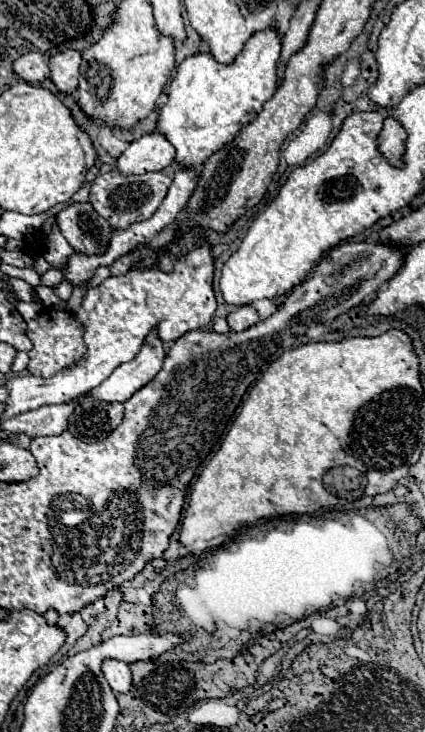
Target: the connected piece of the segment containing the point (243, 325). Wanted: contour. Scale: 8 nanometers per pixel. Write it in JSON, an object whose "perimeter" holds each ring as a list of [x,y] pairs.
{"perimeter":[[[240,306],[228,314],[228,324],[230,324],[230,330],[234,332],[242,332],[258,322],[260,322],[260,314],[254,306]]]}

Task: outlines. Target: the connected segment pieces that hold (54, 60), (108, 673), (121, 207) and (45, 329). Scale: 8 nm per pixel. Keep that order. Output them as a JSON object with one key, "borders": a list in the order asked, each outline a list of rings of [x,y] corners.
{"borders":[[[[74,50],[60,52],[50,58],[50,78],[56,84],[60,94],[68,96],[76,92],[80,62],[82,62],[82,56],[80,52],[74,52]]],[[[106,658],[102,666],[102,674],[114,692],[128,692],[132,688],[132,672],[128,664],[122,660]]],[[[118,170],[98,174],[90,182],[90,198],[88,202],[94,206],[94,210],[110,222],[114,230],[126,230],[130,224],[148,220],[164,200],[172,178],[166,172],[146,172],[140,176],[122,176]]],[[[42,308],[38,318],[28,322],[26,334],[32,342],[32,350],[28,352],[28,356],[30,356],[28,372],[32,376],[50,378],[56,372],[60,372],[62,368],[68,368],[74,362],[78,362],[78,358],[82,358],[82,354],[86,352],[86,344],[82,338],[82,326],[78,326],[78,322],[74,322],[74,316],[66,310]]]]}

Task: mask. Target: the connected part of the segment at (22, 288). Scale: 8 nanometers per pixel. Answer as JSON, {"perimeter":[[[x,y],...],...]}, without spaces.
{"perimeter":[[[12,278],[10,282],[12,282],[12,288],[14,288],[16,298],[20,298],[20,300],[24,300],[24,302],[34,302],[34,288],[32,288],[28,282],[16,280],[16,278]]]}

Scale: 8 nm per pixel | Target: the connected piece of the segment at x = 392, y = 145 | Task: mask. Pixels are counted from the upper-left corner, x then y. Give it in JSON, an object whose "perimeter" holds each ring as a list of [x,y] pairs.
{"perimeter":[[[386,116],[382,132],[378,134],[378,150],[390,162],[390,166],[404,166],[402,156],[404,156],[406,138],[408,134],[402,128],[402,124],[396,118]]]}

